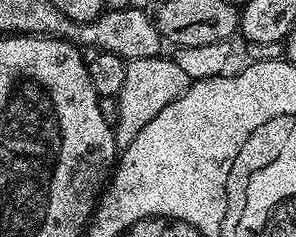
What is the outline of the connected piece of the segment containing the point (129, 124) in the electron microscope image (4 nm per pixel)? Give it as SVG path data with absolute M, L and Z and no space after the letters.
M164 54L155 57L139 57L130 59L125 64L127 74L123 80L123 89L119 89L116 95L119 101L119 121L113 128L113 140L117 142L118 148L124 149L139 137L139 129L147 125L154 117L159 117L171 101L175 101L188 89L191 82L187 73L183 73L173 57Z

